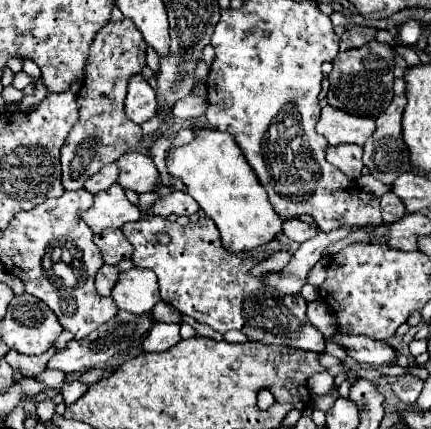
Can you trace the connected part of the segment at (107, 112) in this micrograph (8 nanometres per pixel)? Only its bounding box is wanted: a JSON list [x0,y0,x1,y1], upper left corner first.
[61,18,147,190]

